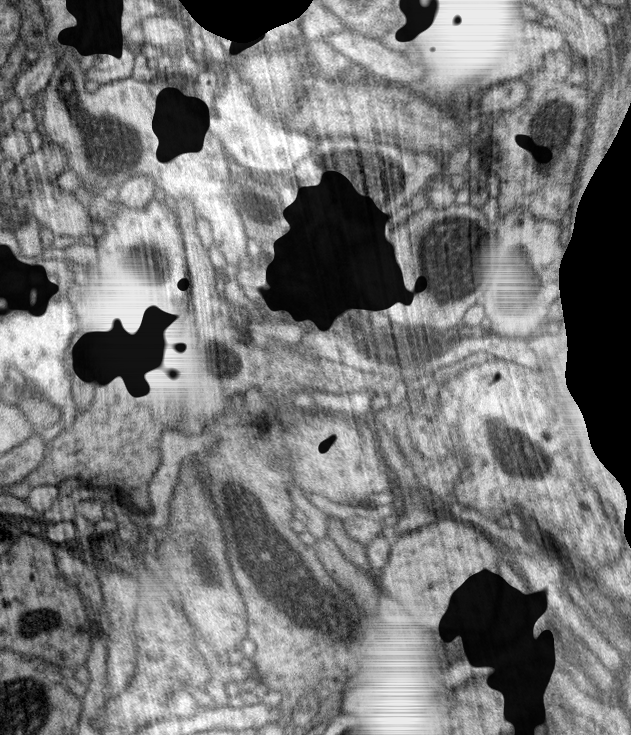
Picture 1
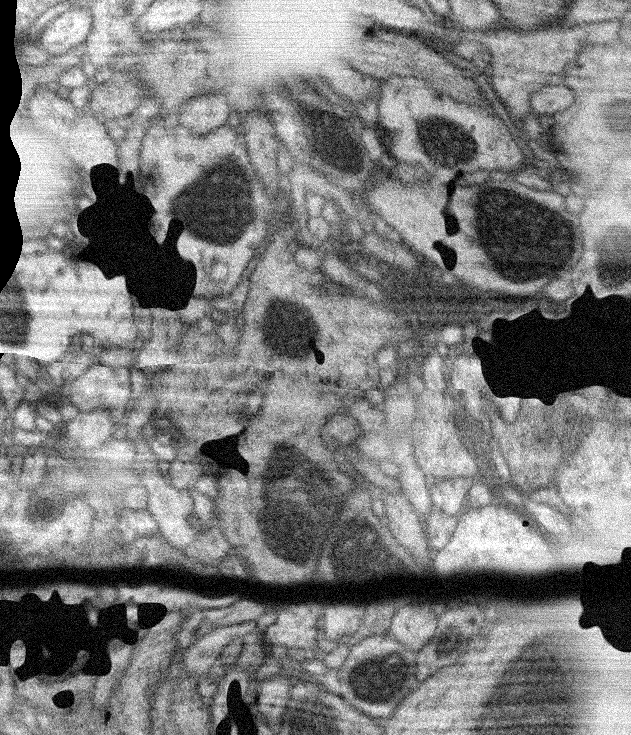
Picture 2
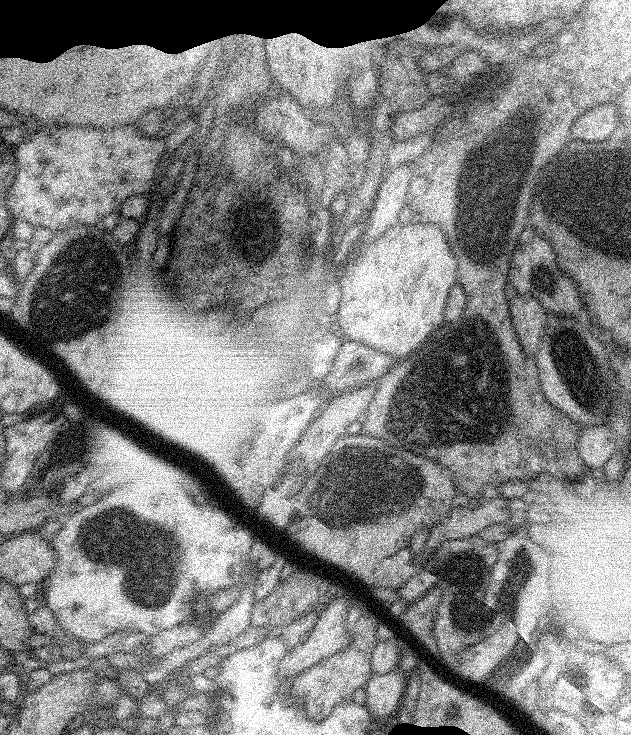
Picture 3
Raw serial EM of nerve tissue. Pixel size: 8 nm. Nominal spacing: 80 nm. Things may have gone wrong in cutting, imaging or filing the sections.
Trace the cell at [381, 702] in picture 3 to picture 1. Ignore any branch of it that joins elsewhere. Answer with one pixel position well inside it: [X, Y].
[8, 469]

